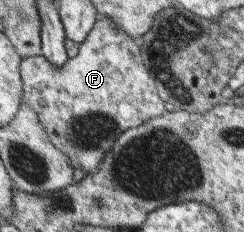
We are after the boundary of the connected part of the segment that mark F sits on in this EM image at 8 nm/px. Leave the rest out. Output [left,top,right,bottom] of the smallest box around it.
[20,16,165,174]

